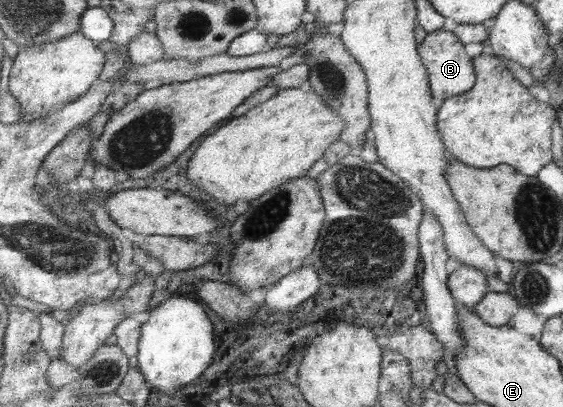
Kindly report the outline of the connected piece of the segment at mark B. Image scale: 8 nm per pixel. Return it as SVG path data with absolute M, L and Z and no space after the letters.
M440 29L427 33L419 44L418 50L422 56L422 62L426 64L429 71L431 91L435 98L445 101L450 97L465 94L476 84L474 58L467 55L465 44L454 32Z

